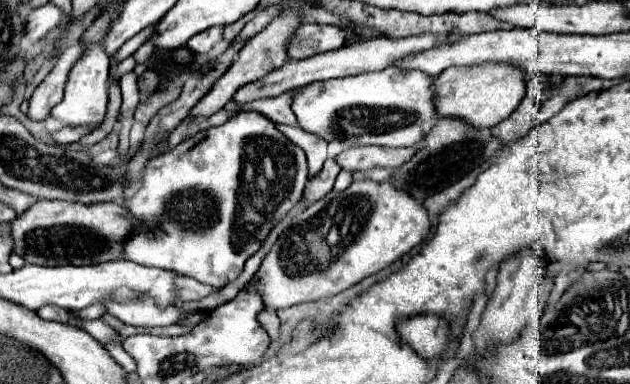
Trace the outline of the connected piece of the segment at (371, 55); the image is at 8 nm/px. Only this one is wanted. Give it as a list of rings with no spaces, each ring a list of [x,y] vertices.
[[[419,34],[419,36],[407,36],[407,38],[383,38],[383,36],[375,36],[375,38],[367,38],[367,40],[359,40],[359,42],[351,42],[339,50],[331,50],[327,54],[317,54],[305,60],[291,60],[285,66],[273,70],[271,74],[267,74],[265,78],[245,84],[241,86],[233,100],[237,104],[245,104],[251,100],[259,100],[259,98],[271,98],[271,96],[279,96],[287,90],[293,88],[303,88],[311,82],[317,80],[331,80],[331,78],[339,78],[339,76],[353,76],[353,74],[363,74],[363,72],[375,72],[375,70],[385,70],[395,66],[395,62],[399,58],[407,58],[407,54],[417,54],[419,50],[429,50],[431,46],[435,46],[435,42],[443,42],[443,38],[459,38],[455,34],[445,34],[445,36],[437,36],[437,34]]]

